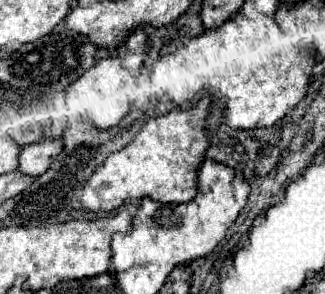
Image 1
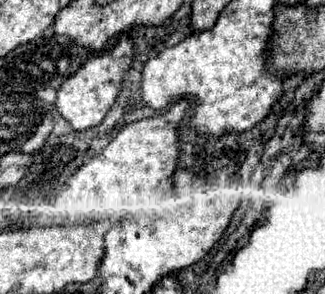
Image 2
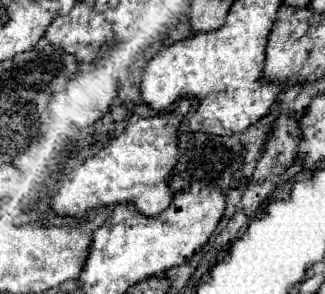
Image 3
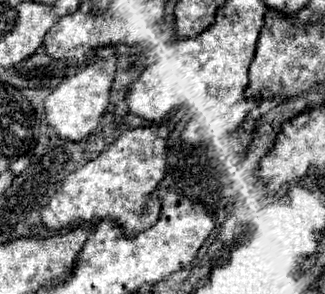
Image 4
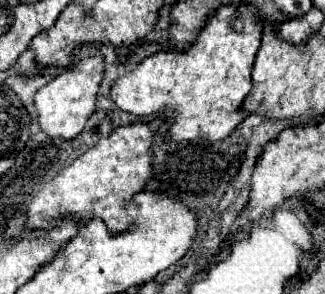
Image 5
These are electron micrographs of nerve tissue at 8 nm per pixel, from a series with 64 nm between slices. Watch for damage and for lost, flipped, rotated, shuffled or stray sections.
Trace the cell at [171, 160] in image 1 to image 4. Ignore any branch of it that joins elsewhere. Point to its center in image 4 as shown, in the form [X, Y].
[116, 186]

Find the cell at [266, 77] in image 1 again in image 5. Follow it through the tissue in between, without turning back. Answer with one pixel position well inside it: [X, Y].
[207, 84]

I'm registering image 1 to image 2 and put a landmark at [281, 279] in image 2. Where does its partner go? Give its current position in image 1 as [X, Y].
[280, 277]

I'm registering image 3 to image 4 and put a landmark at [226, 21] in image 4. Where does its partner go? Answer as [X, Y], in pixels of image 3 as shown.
[233, 21]

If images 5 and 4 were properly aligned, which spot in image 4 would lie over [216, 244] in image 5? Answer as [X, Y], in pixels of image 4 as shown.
[219, 248]

